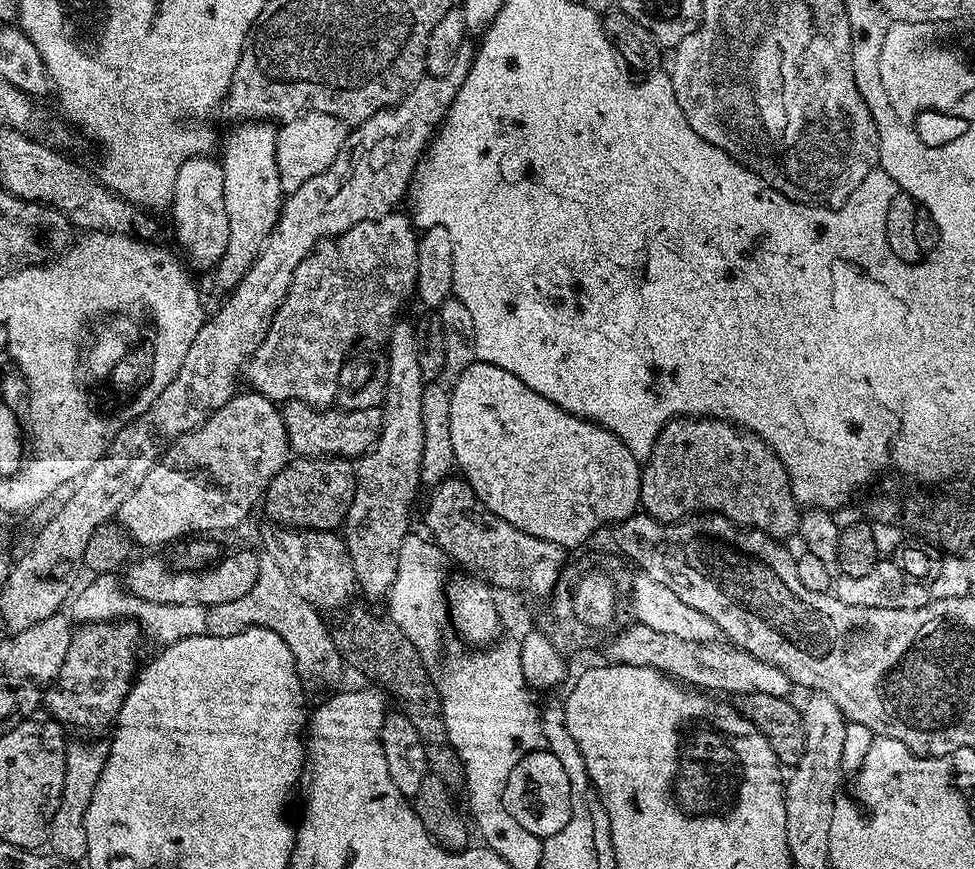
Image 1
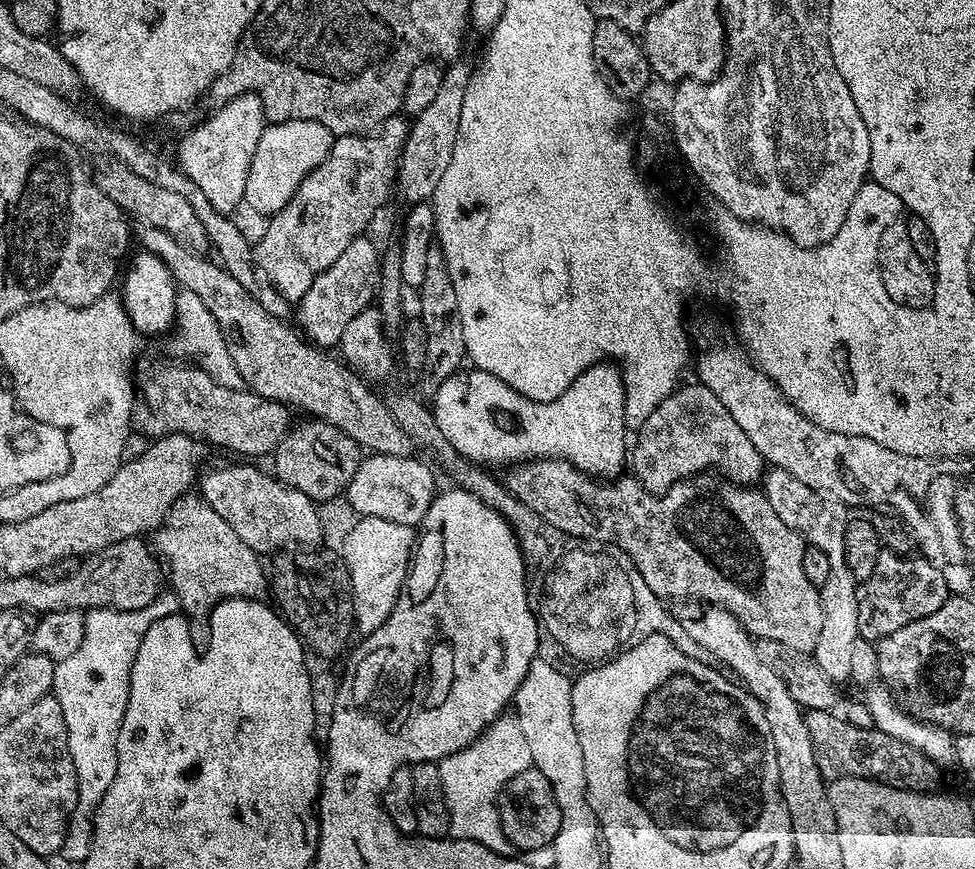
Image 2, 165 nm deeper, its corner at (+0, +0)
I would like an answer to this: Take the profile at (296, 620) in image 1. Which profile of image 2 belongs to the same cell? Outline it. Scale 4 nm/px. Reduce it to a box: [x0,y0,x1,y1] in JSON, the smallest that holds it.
[154,494,270,636]

